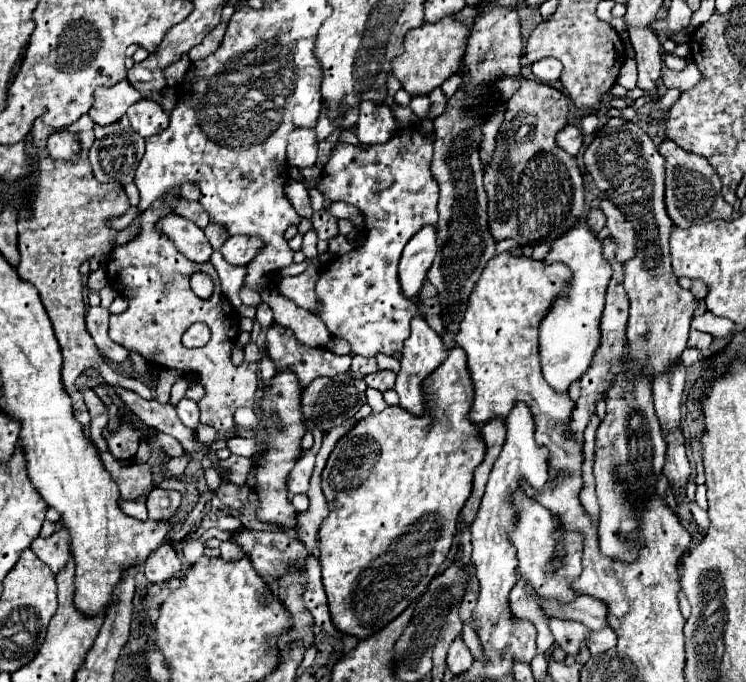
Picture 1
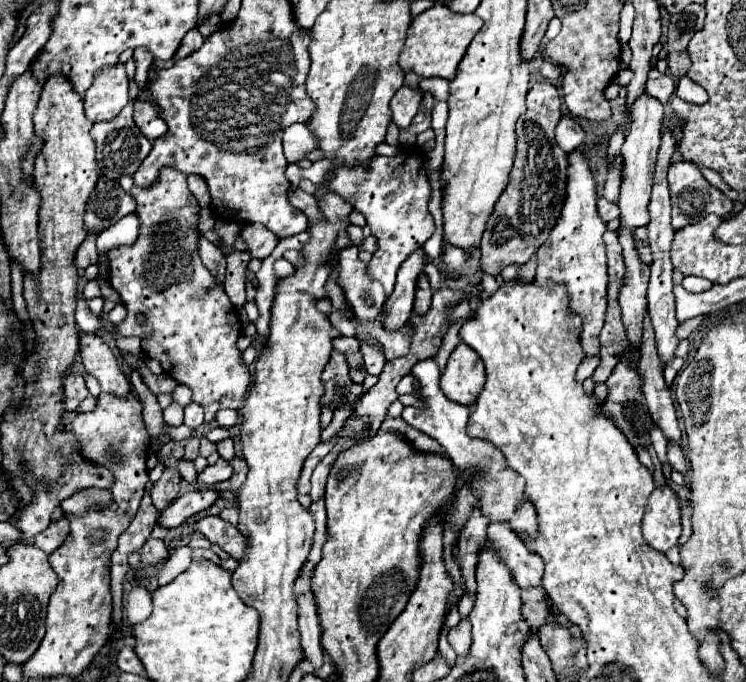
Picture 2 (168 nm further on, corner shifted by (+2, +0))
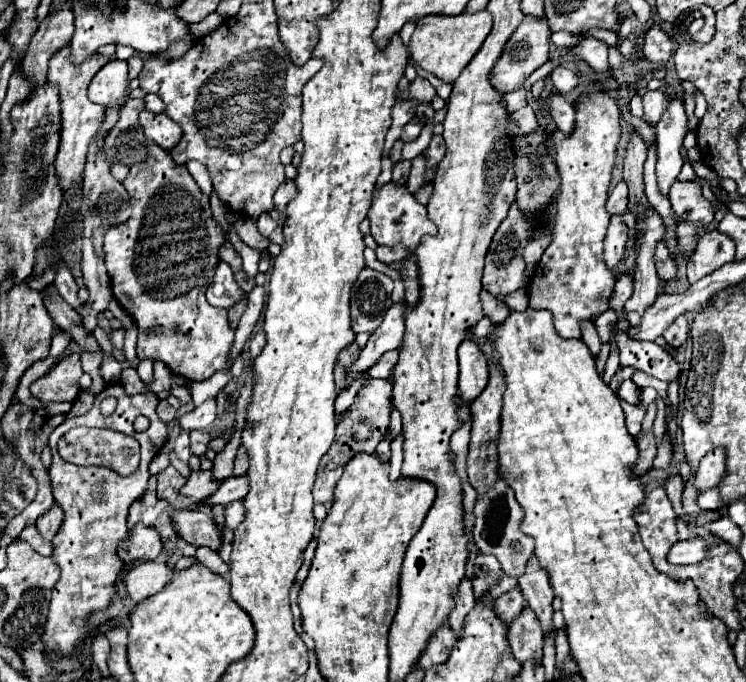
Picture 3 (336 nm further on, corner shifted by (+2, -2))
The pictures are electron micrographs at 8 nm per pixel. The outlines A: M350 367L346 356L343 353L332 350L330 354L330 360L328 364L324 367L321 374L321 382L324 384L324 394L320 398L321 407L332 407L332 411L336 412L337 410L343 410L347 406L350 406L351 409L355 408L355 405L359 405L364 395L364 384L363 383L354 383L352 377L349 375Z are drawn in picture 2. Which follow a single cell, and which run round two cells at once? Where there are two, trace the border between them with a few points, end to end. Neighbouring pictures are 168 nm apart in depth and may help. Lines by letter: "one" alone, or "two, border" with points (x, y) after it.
A: one

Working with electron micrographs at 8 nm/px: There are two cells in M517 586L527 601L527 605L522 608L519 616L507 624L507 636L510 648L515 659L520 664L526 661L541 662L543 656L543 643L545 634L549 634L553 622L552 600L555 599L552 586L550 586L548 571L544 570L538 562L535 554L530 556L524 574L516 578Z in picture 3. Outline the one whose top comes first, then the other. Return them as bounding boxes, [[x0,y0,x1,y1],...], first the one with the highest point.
[[516,554,555,634],[507,605,545,664]]

